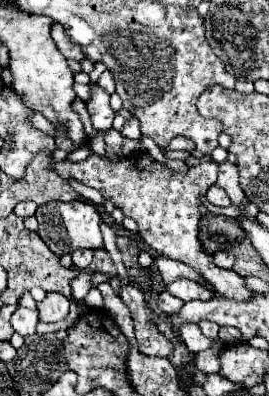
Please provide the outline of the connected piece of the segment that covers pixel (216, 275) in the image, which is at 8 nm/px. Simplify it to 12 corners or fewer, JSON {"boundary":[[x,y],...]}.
{"boundary":[[98,154],[54,170],[134,218],[154,252],[192,266],[246,302],[240,274],[214,266],[198,240],[200,196],[218,164]]}

